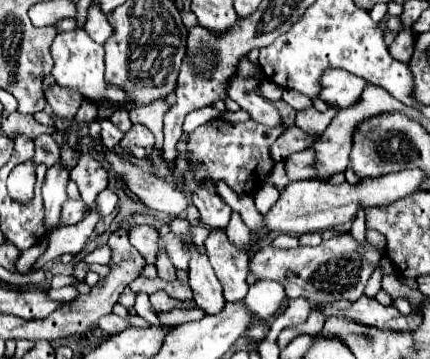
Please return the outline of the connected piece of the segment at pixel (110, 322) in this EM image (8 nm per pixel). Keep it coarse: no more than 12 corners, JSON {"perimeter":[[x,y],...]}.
{"perimeter":[[115,314],[99,318],[99,330],[105,334],[141,326],[147,328],[149,322],[137,314],[125,318]]}

